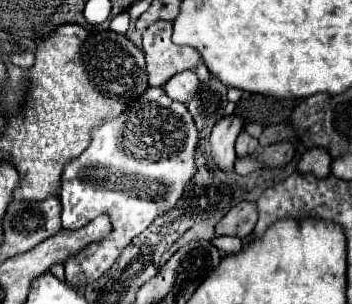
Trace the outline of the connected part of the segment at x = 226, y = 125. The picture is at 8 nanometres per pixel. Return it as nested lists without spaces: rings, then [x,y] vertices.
[[[235,116],[223,118],[215,124],[211,132],[211,158],[219,170],[231,172],[235,164],[235,140],[243,130],[243,122]]]

